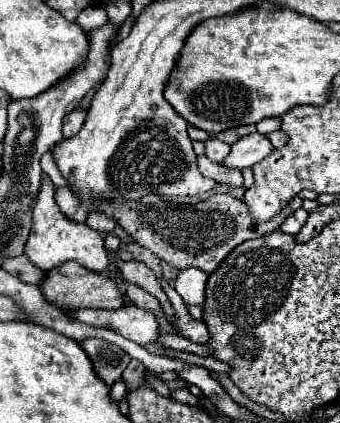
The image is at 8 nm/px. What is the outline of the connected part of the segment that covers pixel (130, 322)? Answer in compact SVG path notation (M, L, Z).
M134 304L122 306L118 310L78 310L68 312L70 316L76 316L80 322L98 326L98 328L110 328L124 338L146 346L150 342L158 340L158 322L154 312L146 312L144 308L138 308Z

